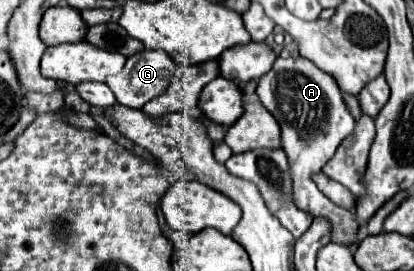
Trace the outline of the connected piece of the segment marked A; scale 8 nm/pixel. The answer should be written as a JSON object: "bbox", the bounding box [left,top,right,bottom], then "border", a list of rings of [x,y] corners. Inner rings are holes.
{"bbox":[256,58,358,250],"border":[[[276,58],[272,70],[258,80],[256,94],[280,124],[280,142],[290,164],[294,204],[314,218],[326,218],[330,222],[330,242],[354,250],[358,246],[356,214],[330,202],[312,180],[334,156],[340,142],[354,130],[354,118],[344,106],[336,80],[306,58]]]}

